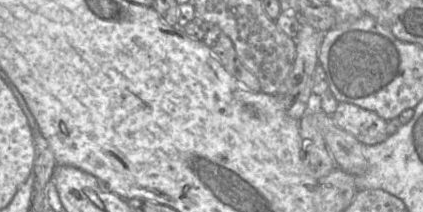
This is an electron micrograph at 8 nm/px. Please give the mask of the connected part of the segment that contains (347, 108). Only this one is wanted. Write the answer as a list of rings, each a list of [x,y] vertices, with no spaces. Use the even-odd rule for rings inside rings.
[[[338,102],[335,112],[330,115],[343,130],[351,133],[362,144],[375,145],[387,139],[387,121],[377,113],[348,102]]]

